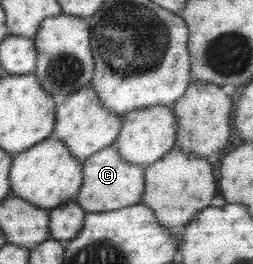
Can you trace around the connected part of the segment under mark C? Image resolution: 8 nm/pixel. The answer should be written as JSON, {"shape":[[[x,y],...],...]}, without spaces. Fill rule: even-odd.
{"shape":[[[102,148],[83,163],[82,186],[74,202],[87,213],[108,212],[138,204],[145,191],[144,170],[144,167],[125,161],[116,148]]]}

